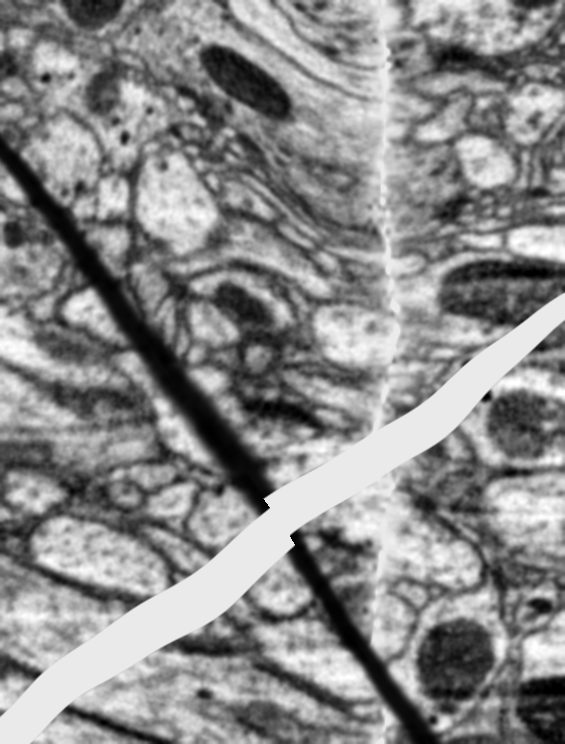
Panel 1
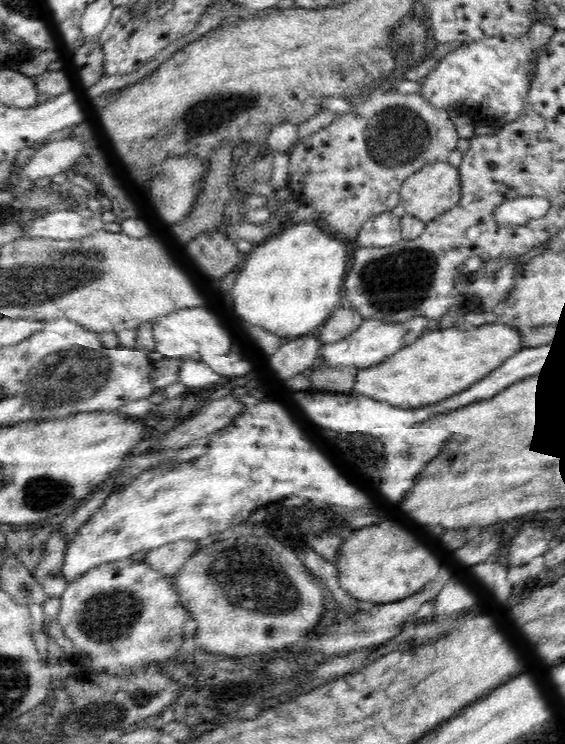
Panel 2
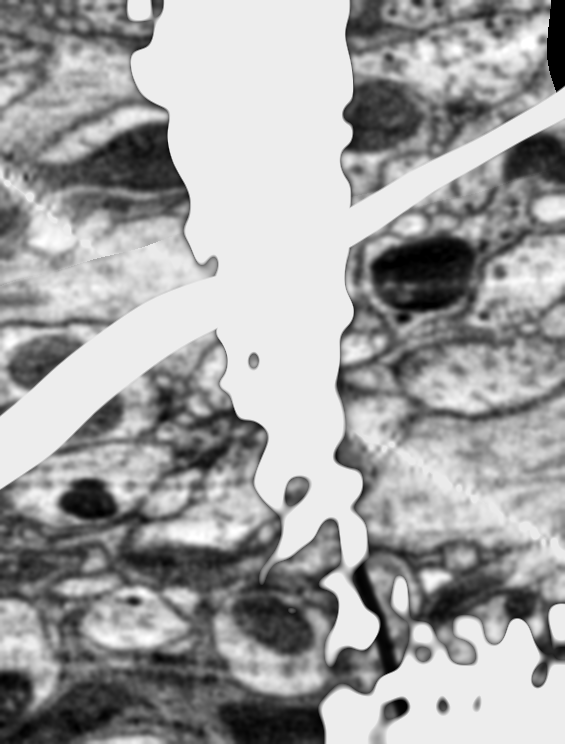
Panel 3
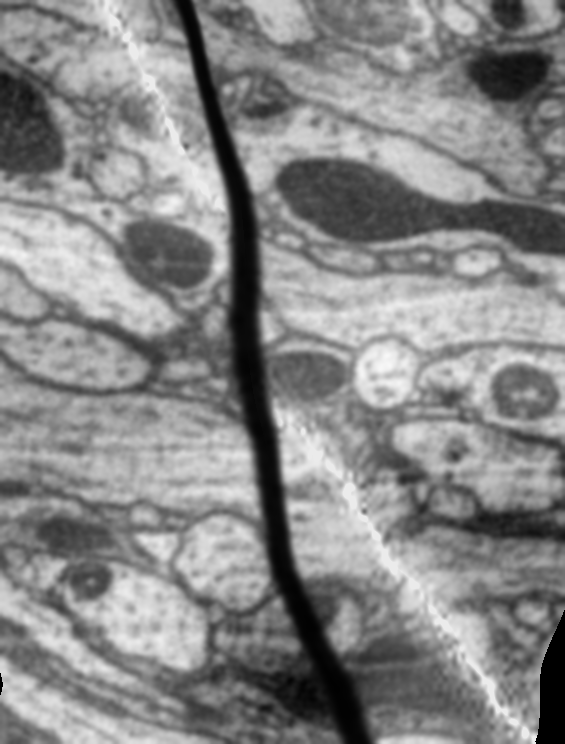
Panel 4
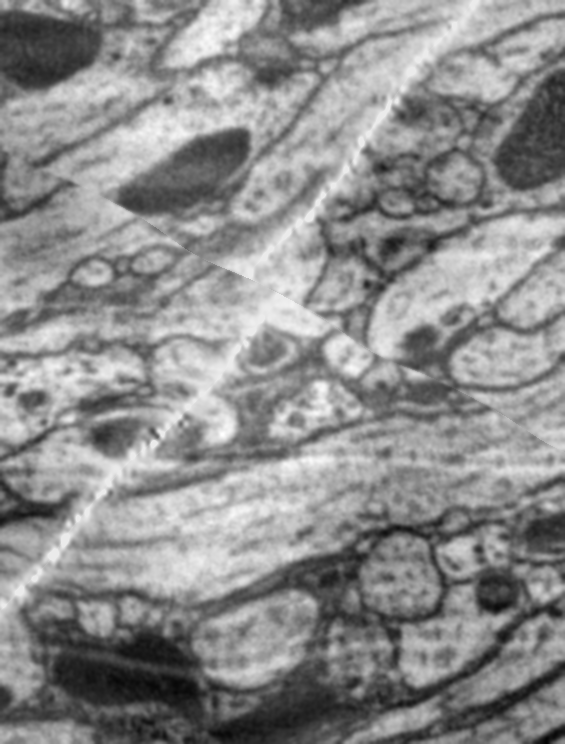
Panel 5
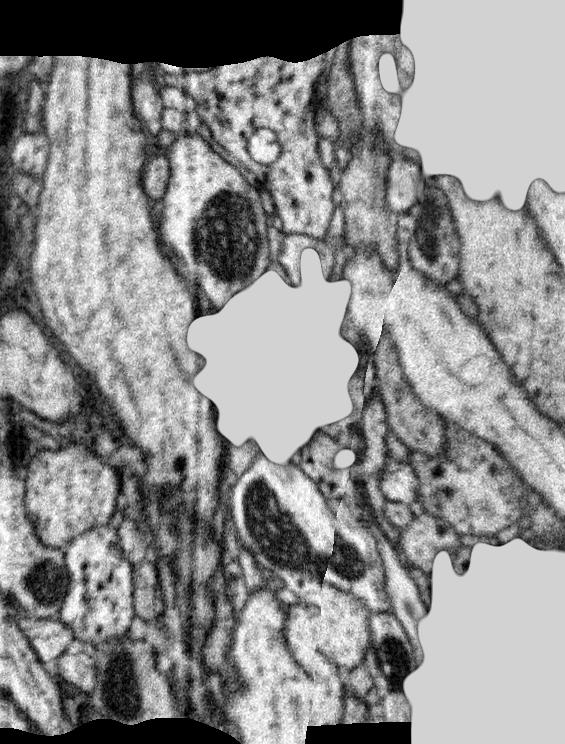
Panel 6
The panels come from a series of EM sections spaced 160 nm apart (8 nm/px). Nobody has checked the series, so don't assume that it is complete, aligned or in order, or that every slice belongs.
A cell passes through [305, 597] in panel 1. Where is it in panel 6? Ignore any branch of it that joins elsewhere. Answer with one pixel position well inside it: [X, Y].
[67, 496]

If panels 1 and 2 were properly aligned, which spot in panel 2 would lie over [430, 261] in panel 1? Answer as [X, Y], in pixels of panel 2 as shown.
[126, 235]

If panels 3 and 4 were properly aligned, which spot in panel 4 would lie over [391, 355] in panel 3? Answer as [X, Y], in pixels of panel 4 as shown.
[192, 337]

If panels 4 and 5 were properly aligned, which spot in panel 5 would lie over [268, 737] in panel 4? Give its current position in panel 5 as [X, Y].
[351, 741]

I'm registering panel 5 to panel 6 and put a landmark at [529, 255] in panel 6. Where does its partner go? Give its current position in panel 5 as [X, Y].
[166, 127]

